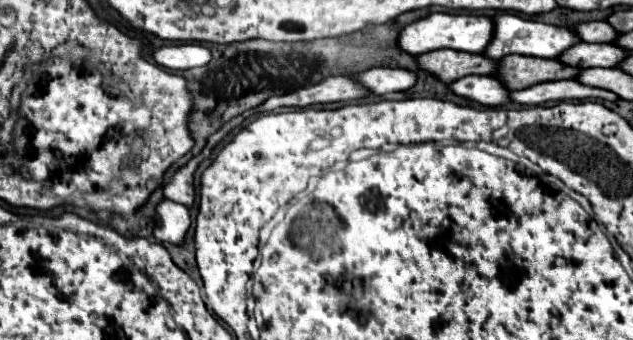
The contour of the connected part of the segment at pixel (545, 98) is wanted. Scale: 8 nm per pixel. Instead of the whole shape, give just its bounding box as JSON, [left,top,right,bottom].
[511,81,617,105]

